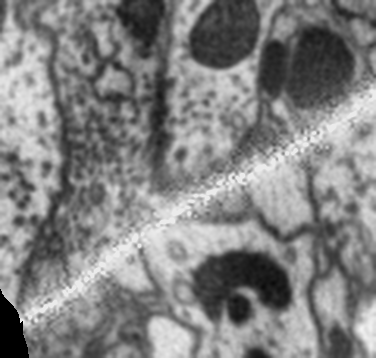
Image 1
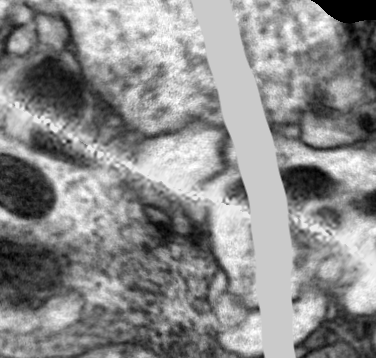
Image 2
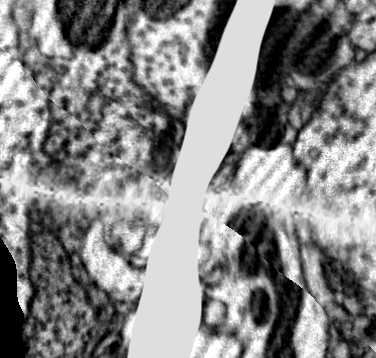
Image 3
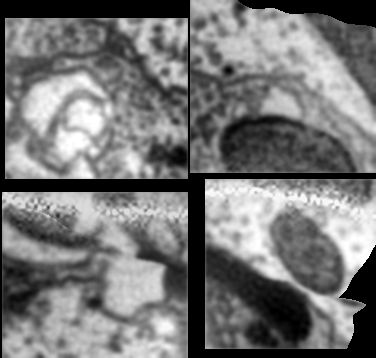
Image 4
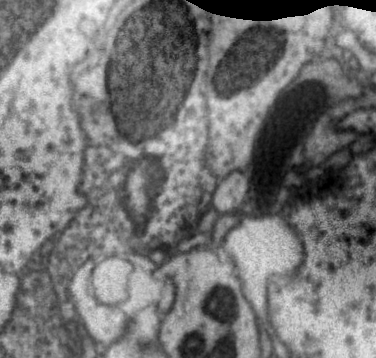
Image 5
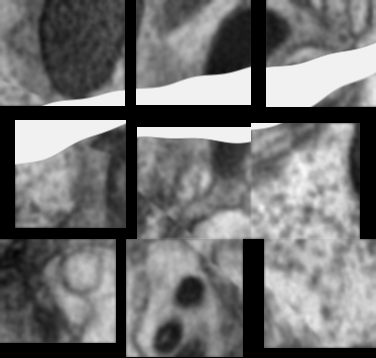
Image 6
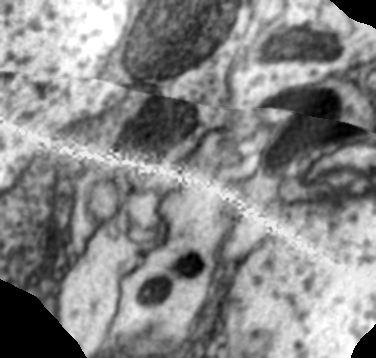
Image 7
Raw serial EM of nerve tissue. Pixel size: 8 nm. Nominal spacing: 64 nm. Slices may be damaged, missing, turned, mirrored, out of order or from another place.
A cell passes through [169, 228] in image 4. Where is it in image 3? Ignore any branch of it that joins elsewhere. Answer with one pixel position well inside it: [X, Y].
[239, 141]

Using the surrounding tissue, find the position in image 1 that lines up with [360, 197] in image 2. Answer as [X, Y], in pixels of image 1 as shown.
[262, 341]

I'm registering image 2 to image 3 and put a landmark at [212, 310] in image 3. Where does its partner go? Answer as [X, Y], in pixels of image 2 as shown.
[327, 274]

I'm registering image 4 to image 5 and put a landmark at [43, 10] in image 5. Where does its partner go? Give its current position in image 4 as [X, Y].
[358, 63]

